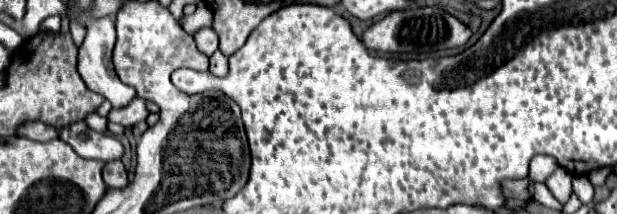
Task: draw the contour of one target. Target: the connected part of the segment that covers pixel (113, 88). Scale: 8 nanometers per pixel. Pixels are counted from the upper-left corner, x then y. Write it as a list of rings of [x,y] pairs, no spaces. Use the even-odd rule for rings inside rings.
[[[110,16],[92,20],[90,26],[86,28],[86,38],[78,48],[78,72],[90,90],[100,92],[112,106],[120,108],[136,98],[136,90],[128,84],[122,84],[122,80],[114,72],[114,64],[112,64],[114,42],[116,42],[116,30],[114,30],[114,20]]]

